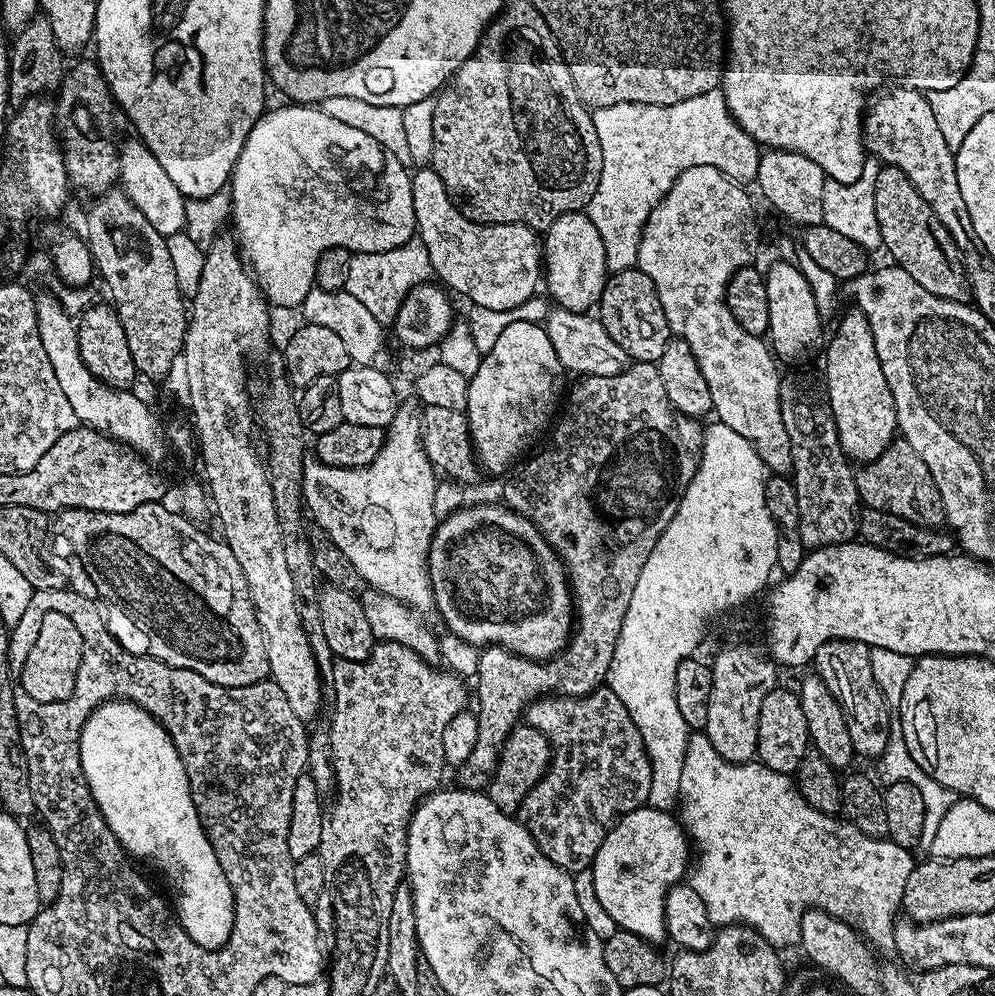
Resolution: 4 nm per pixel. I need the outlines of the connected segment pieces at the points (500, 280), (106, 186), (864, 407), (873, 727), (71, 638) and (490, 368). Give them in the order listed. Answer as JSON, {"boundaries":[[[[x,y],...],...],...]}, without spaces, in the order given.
{"boundaries":[[[[420,166],[415,171],[411,177],[416,236],[426,246],[426,254],[430,254],[435,279],[445,289],[465,296],[468,302],[499,312],[517,308],[522,306],[522,302],[533,299],[537,295],[536,287],[540,288],[542,284],[542,240],[537,229],[524,224],[480,224],[466,218],[459,207],[450,202],[446,186],[442,186],[442,178],[438,178],[432,167]]],[[[95,59],[80,60],[65,71],[60,81],[56,106],[56,134],[64,151],[64,166],[69,185],[89,192],[89,197],[103,196],[120,179],[118,140],[112,137],[115,128],[129,127],[128,115],[112,96],[110,86]]],[[[849,307],[849,312],[840,320],[836,333],[831,333],[823,353],[824,368],[822,375],[828,387],[830,398],[830,410],[834,414],[834,426],[838,430],[838,442],[842,450],[848,455],[849,461],[867,462],[876,460],[878,454],[882,454],[897,439],[896,407],[894,398],[886,386],[886,374],[882,374],[882,362],[878,362],[878,350],[876,339],[870,330],[870,324],[866,322],[866,316],[858,307]]],[[[831,640],[818,646],[814,672],[830,686],[830,694],[838,698],[842,714],[846,714],[846,726],[850,730],[850,742],[854,742],[857,757],[879,758],[886,750],[887,742],[894,733],[894,716],[884,700],[884,692],[874,682],[874,666],[870,662],[872,649],[857,640]]],[[[47,611],[37,632],[35,648],[26,652],[26,663],[18,674],[18,684],[35,701],[67,703],[78,684],[77,672],[81,667],[82,636],[66,614]]],[[[525,320],[510,322],[510,326],[506,326],[506,330],[498,334],[494,350],[483,353],[478,372],[468,381],[469,400],[466,409],[468,430],[472,433],[472,443],[479,463],[485,469],[488,467],[492,472],[507,473],[509,471],[507,468],[519,458],[520,451],[530,447],[543,434],[544,427],[546,432],[553,423],[552,411],[556,408],[556,392],[565,391],[564,376],[566,377],[566,369],[558,362],[554,346],[550,346],[548,329],[543,323],[535,324]]]]}

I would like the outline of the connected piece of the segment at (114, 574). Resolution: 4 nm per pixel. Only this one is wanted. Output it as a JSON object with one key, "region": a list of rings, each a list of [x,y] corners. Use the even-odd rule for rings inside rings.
{"region":[[[151,503],[138,506],[129,513],[100,513],[88,509],[66,509],[51,521],[50,524],[50,552],[53,557],[61,560],[63,571],[66,573],[67,583],[73,592],[80,592],[86,598],[97,601],[102,605],[104,624],[106,630],[119,642],[126,651],[135,656],[150,656],[153,660],[160,660],[169,664],[171,668],[185,668],[202,674],[210,682],[219,684],[222,688],[241,688],[244,684],[257,684],[259,680],[269,675],[268,655],[264,649],[264,634],[260,630],[260,624],[256,620],[256,607],[252,604],[250,590],[246,586],[246,578],[230,550],[230,546],[223,542],[217,542],[212,548],[212,556],[203,548],[208,536],[203,532],[203,527],[197,526],[187,516],[179,511],[167,508],[167,503]],[[180,544],[196,544],[192,549],[183,548]]]}

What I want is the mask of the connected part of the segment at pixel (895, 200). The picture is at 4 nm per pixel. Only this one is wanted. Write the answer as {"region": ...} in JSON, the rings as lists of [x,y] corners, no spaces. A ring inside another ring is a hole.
{"region":[[[885,164],[878,170],[877,181],[874,183],[874,210],[877,214],[878,226],[881,227],[883,251],[893,256],[895,263],[922,290],[930,290],[938,298],[953,300],[959,304],[969,303],[972,287],[966,278],[966,270],[962,266],[962,258],[954,238],[938,222],[934,210],[926,206],[922,194],[914,190],[914,182],[902,174],[894,166]]]}

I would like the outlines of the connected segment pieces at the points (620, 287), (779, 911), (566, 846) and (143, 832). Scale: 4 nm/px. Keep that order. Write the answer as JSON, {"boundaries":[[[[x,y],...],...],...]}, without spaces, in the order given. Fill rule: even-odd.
{"boundaries":[[[[627,268],[607,277],[598,303],[598,319],[608,337],[626,350],[629,361],[656,364],[662,358],[662,350],[666,350],[670,339],[666,314],[662,310],[662,302],[658,302],[654,282],[650,282],[640,268]]],[[[693,731],[688,738],[686,762],[682,766],[678,819],[684,825],[684,830],[688,834],[689,841],[694,845],[695,851],[696,848],[700,851],[697,856],[695,853],[694,863],[690,868],[690,883],[693,890],[697,892],[698,898],[702,898],[702,903],[706,906],[706,914],[710,914],[712,925],[746,924],[758,934],[762,934],[762,938],[766,938],[766,942],[770,942],[778,950],[784,950],[787,944],[799,945],[800,919],[804,911],[808,908],[820,908],[823,912],[828,912],[831,916],[836,916],[852,925],[875,949],[881,948],[882,951],[889,952],[889,954],[895,953],[894,930],[898,913],[904,902],[904,887],[917,866],[917,861],[912,860],[913,853],[887,838],[879,840],[864,836],[862,830],[849,824],[847,819],[837,819],[836,816],[827,816],[814,810],[800,797],[800,791],[796,788],[793,777],[789,773],[775,772],[759,762],[732,764],[726,758],[722,758],[722,754],[718,754],[718,750],[714,750],[714,746],[710,746],[710,738],[704,735],[703,731]]],[[[607,686],[596,688],[585,696],[557,696],[555,694],[541,696],[539,700],[533,700],[531,704],[527,705],[526,723],[534,726],[534,730],[542,730],[546,734],[546,738],[552,744],[552,764],[548,767],[547,774],[537,782],[530,790],[530,794],[526,794],[526,798],[521,802],[518,813],[519,822],[532,835],[534,842],[546,854],[546,858],[550,858],[565,872],[575,874],[584,869],[591,869],[592,859],[598,854],[598,846],[602,846],[606,834],[610,834],[610,830],[614,825],[623,816],[630,814],[630,810],[647,805],[650,782],[652,781],[652,763],[648,757],[646,746],[642,742],[642,734],[638,730],[638,726],[634,726],[634,718],[630,718],[630,710],[626,710],[626,706],[622,706],[622,698],[618,698],[618,694],[614,694],[611,688]]],[[[108,698],[105,704],[104,701],[97,703],[96,707],[89,712],[86,722],[82,726],[80,731],[80,765],[82,766],[82,774],[90,786],[90,794],[106,822],[106,826],[110,826],[110,830],[118,838],[118,842],[123,846],[124,851],[128,853],[129,857],[135,858],[137,861],[145,860],[150,867],[157,868],[160,871],[165,886],[172,891],[172,896],[170,895],[171,907],[176,913],[176,919],[186,930],[186,934],[190,934],[190,938],[194,938],[194,942],[198,942],[198,946],[221,948],[234,930],[234,894],[230,890],[230,882],[222,870],[222,862],[218,862],[218,854],[214,854],[214,846],[210,846],[210,838],[206,834],[198,810],[194,806],[186,766],[182,766],[182,758],[178,754],[168,731],[145,708],[138,706],[134,701],[127,698]]]]}

